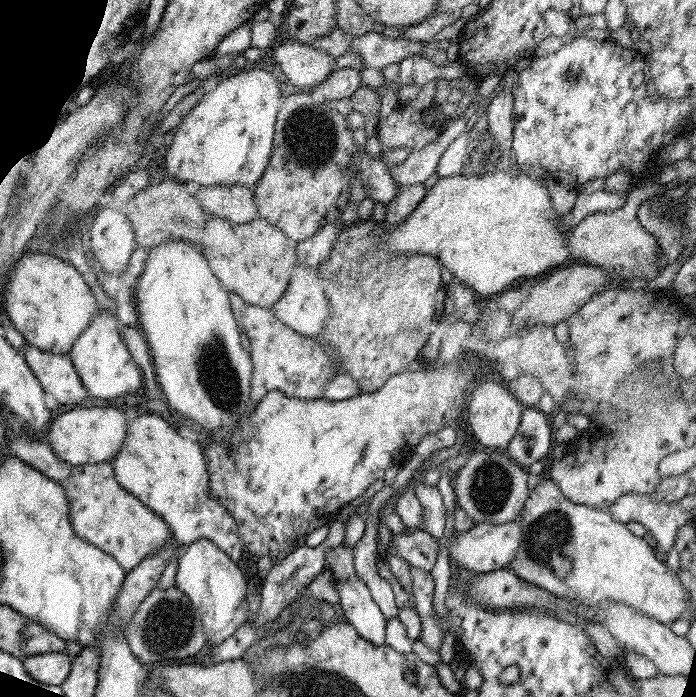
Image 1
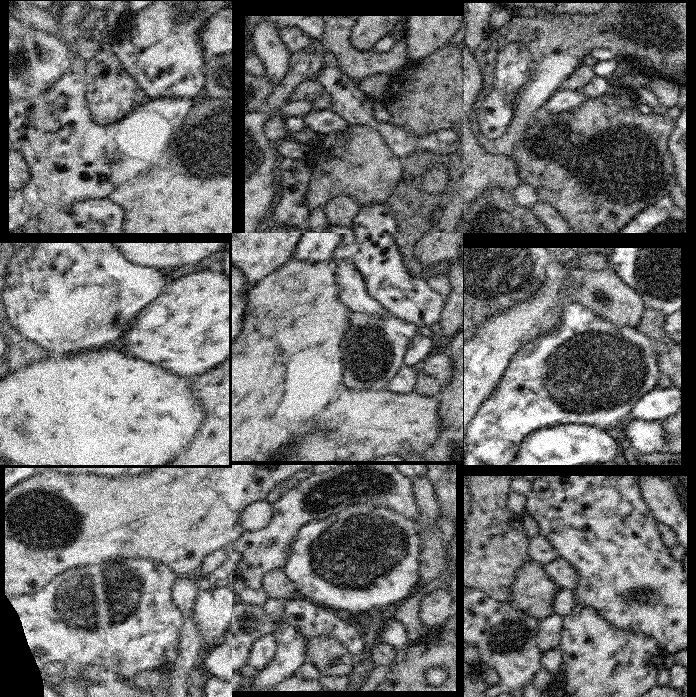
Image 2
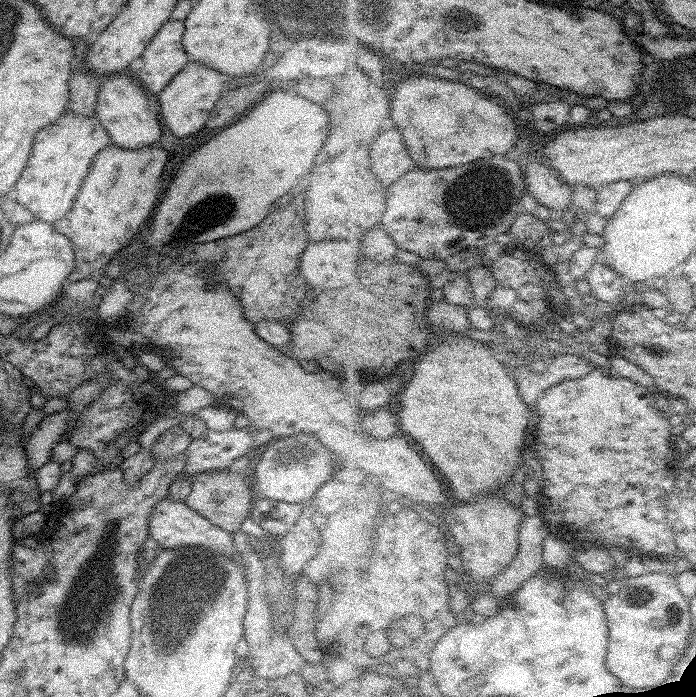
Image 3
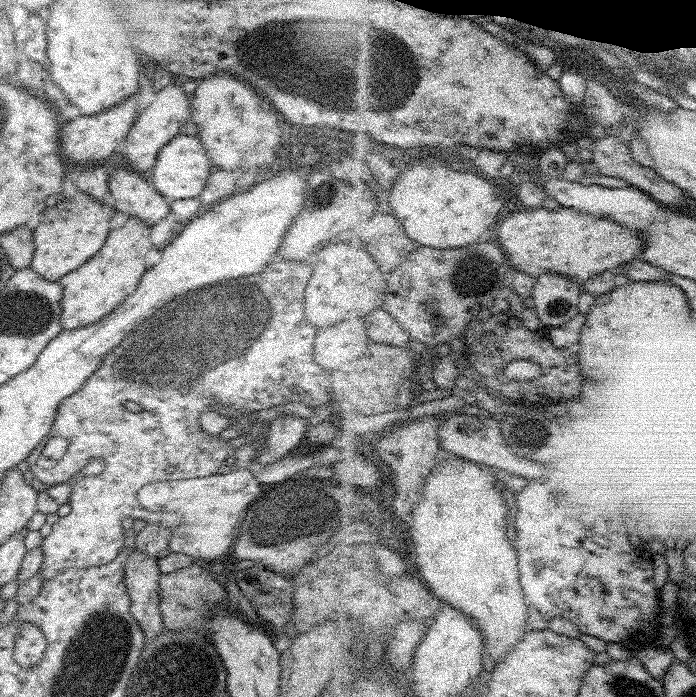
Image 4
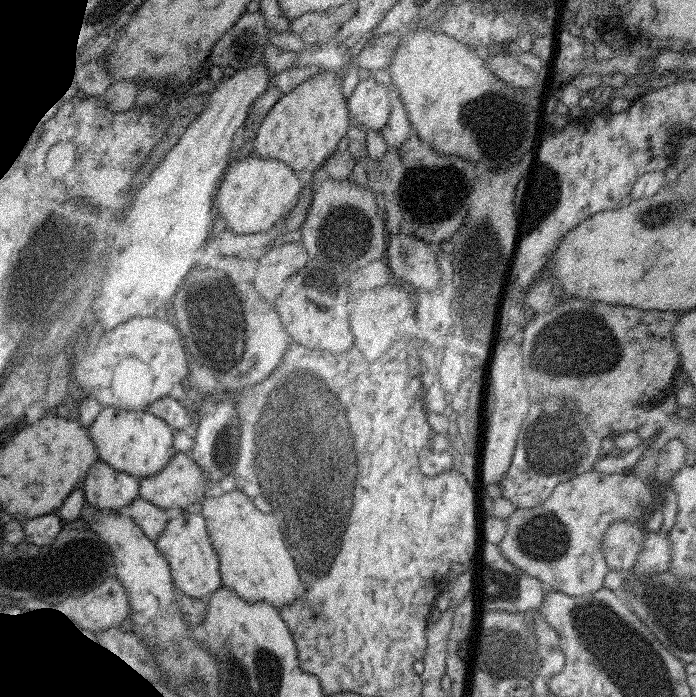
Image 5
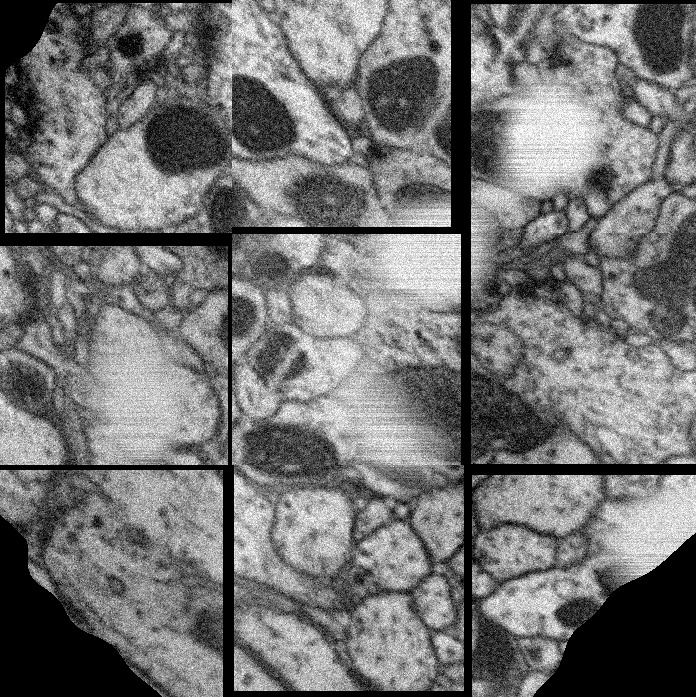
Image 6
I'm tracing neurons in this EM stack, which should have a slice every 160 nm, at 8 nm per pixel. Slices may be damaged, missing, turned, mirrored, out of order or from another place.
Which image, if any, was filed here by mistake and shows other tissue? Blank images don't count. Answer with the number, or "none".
2

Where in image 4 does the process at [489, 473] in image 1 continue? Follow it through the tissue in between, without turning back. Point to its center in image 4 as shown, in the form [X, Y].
[185, 596]

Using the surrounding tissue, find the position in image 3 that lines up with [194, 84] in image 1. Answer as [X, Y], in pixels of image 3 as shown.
[491, 68]

